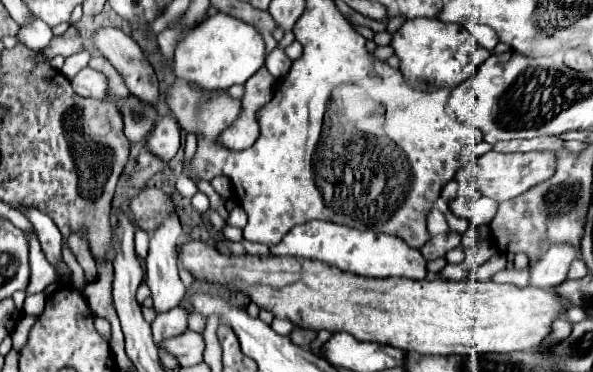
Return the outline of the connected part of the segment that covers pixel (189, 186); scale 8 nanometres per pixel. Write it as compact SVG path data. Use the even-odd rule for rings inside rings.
M180 175L178 177L178 183L176 183L176 189L180 191L180 195L184 195L184 197L194 197L196 193L198 193L198 187L196 187L196 183L194 181L190 181L188 177L184 177L184 175Z

